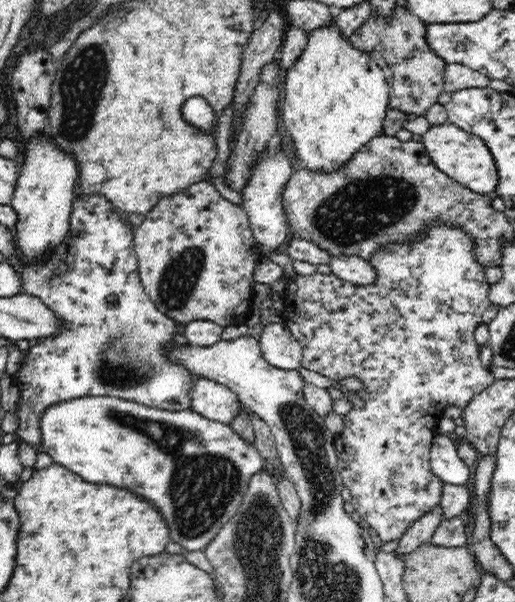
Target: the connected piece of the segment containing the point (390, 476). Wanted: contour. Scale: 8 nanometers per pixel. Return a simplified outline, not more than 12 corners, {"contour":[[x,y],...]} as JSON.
{"contour":[[470,236],[372,285],[295,273],[301,367],[365,392],[334,448],[380,544],[440,504],[436,422],[496,381]]}

